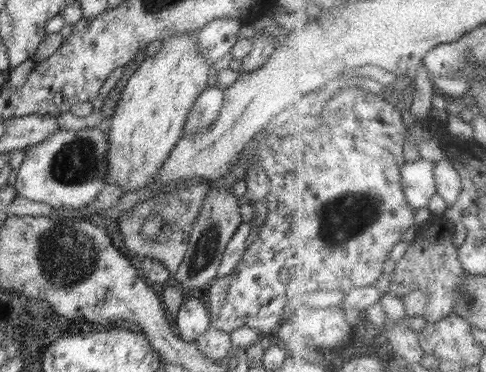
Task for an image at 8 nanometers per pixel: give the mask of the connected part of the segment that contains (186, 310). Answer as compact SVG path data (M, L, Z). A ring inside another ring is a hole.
M187 292L173 322L183 340L195 342L210 328L210 316L202 292Z

